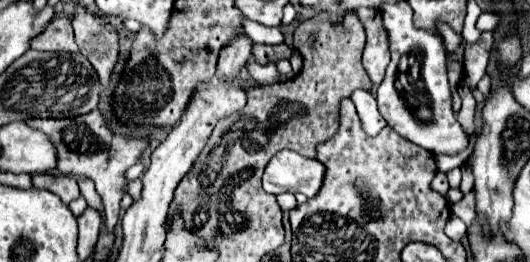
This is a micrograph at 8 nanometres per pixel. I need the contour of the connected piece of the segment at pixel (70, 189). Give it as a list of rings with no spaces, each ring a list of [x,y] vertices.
[[[35,174],[33,176],[33,188],[49,190],[57,194],[65,204],[79,198],[79,186],[77,180],[71,176],[53,176],[53,174]]]

